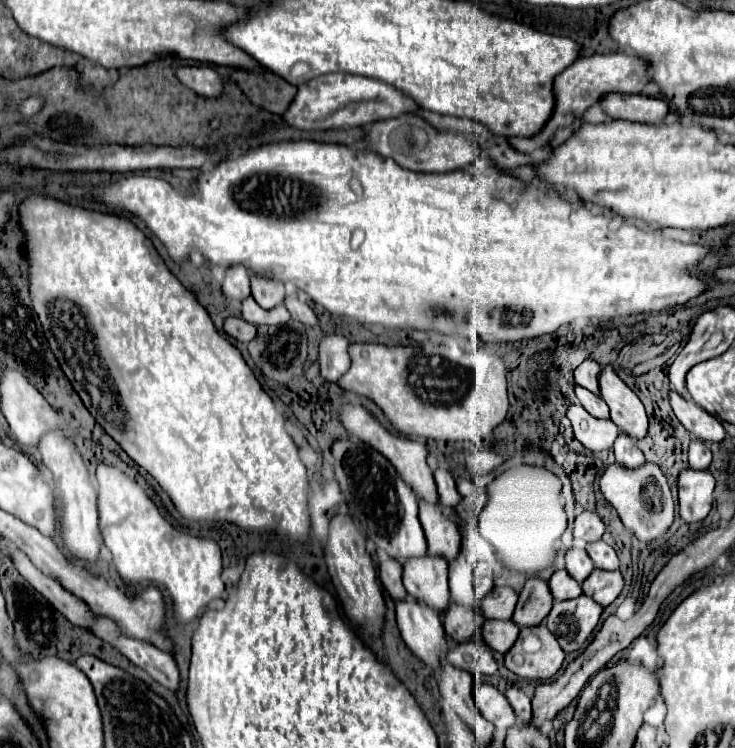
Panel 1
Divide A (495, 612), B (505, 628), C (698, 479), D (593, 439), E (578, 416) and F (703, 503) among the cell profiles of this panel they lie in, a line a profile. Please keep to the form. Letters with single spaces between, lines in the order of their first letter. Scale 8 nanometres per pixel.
A
B
C F
D E

